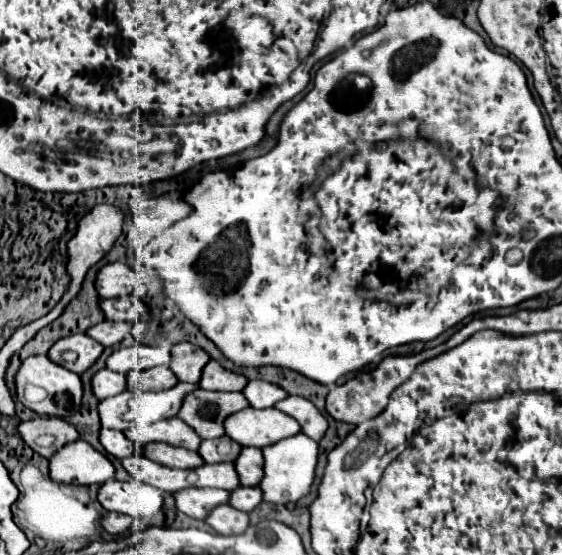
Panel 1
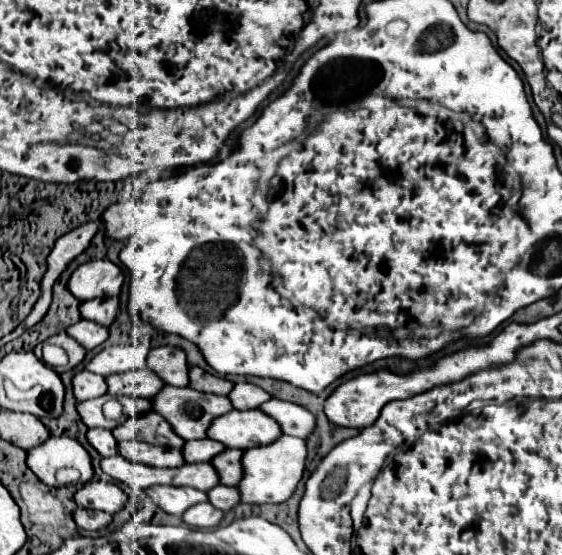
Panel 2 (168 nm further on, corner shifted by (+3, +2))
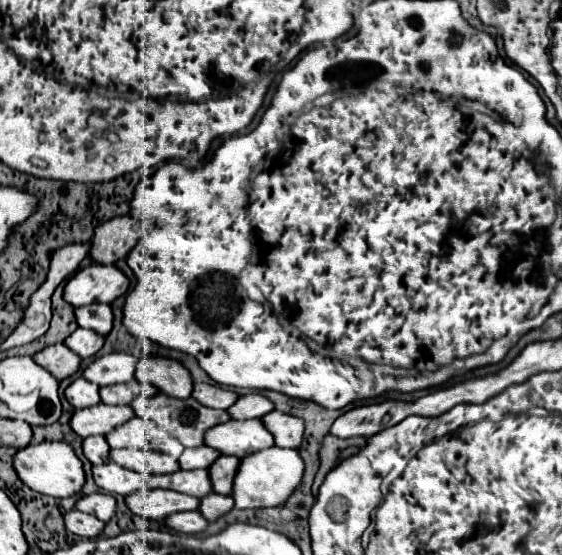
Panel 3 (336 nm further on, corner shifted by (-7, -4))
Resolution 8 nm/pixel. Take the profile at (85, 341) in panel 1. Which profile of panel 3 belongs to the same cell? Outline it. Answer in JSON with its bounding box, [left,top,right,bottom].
[33,344,81,380]

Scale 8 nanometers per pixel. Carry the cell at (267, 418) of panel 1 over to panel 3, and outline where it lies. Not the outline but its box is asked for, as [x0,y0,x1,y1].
[205,420,273,458]

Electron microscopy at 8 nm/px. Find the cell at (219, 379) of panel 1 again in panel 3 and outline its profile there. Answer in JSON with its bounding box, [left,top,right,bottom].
[191,382,237,410]

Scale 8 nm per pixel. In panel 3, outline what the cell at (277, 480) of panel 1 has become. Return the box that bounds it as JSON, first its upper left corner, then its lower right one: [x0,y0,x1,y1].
[233,448,305,508]

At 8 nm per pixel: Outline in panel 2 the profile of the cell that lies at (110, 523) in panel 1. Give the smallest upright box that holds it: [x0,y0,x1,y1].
[73,508,113,532]

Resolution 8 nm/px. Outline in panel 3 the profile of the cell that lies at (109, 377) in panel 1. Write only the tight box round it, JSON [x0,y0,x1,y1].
[65,378,101,408]

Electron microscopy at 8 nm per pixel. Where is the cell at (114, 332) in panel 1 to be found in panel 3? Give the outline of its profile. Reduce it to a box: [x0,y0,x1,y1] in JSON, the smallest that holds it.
[65,328,105,358]

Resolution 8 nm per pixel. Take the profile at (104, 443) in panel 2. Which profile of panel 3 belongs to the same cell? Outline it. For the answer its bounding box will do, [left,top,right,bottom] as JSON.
[83,436,111,466]

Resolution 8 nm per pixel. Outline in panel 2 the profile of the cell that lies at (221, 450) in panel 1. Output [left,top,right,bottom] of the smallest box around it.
[181,438,225,462]

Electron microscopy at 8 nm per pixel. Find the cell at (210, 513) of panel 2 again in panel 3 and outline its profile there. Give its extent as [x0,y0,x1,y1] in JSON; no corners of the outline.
[165,510,209,534]

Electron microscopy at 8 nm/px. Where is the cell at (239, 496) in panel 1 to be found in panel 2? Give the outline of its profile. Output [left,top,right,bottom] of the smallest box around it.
[207,486,239,510]

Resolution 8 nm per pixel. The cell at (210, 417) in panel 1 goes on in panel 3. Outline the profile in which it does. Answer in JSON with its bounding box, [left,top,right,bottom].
[131,394,231,446]

